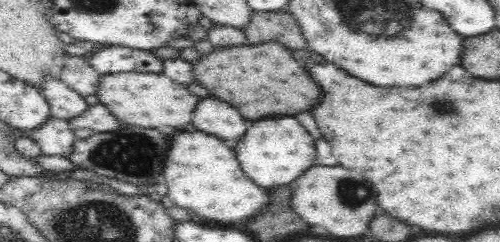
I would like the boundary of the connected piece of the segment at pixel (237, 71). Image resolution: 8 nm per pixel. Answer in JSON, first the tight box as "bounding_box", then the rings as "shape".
{"bounding_box":[190,42,321,119],"shape":[[[277,42],[214,47],[213,51],[190,61],[190,66],[194,82],[205,87],[211,97],[231,103],[231,107],[243,113],[243,119],[259,119],[265,115],[293,115],[299,111],[309,111],[309,107],[321,97],[317,85],[313,85],[303,67],[295,59],[291,59],[291,54],[285,46]]]}

